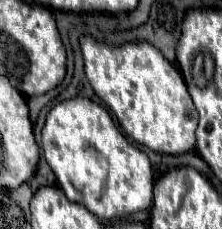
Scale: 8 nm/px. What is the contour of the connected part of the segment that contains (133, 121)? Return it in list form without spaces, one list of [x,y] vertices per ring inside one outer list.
[[[83,36],[81,52],[91,88],[113,110],[129,138],[161,154],[183,154],[195,150],[195,104],[179,70],[153,44],[141,40],[109,46],[93,36]]]

